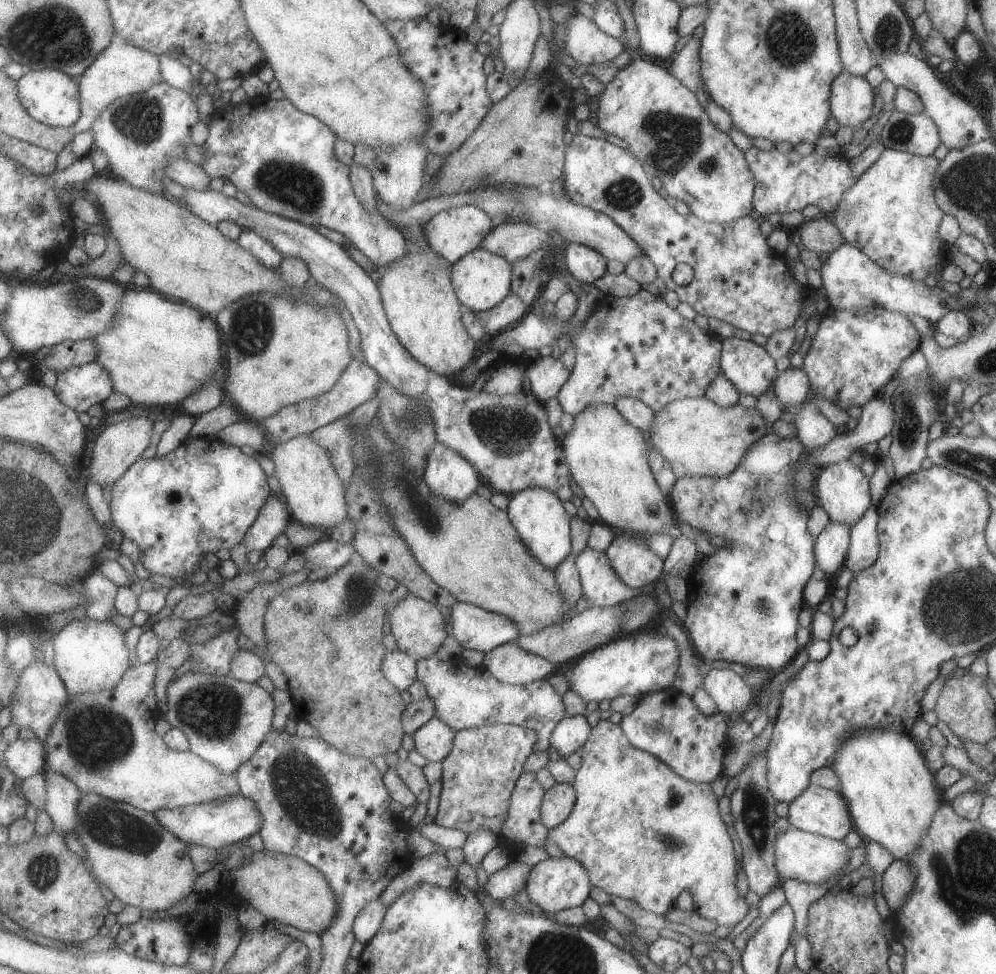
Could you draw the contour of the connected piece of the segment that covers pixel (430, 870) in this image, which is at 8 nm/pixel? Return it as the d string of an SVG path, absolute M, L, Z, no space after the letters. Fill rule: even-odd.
M442 847L440 852L417 859L412 864L412 868L403 872L394 882L390 884L388 890L383 894L382 900L390 908L398 898L402 898L412 888L420 884L435 884L448 888L458 882L458 870L453 866L446 856L446 847Z

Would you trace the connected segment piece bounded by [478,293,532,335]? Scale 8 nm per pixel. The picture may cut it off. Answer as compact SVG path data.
M510 294L510 298L506 298L502 304L489 311L482 311L478 314L478 318L485 322L488 334L501 334L508 328L514 328L514 324L518 324L532 309L528 308L528 304L518 296L518 294Z

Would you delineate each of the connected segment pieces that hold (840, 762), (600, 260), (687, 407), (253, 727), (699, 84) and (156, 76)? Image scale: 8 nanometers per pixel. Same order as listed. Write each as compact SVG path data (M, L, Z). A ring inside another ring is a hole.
M856 730L848 736L838 752L831 768L840 780L840 793L845 798L854 824L854 830L864 841L874 840L892 854L894 860L908 862L912 852L916 852L926 830L932 824L934 814L944 803L944 789L935 786L935 774L926 766L924 751L914 744L909 734L894 730Z
M567 244L566 261L569 272L588 285L594 285L598 278L606 274L606 257L586 245Z
M704 395L686 397L666 404L660 412L654 414L647 439L651 450L658 450L668 460L677 478L718 479L732 474L749 448L772 430L756 408L748 410L740 403L722 408Z
M196 670L182 674L170 684L168 704L170 712L166 718L173 727L186 731L192 751L214 762L222 772L236 775L274 732L278 710L272 693L260 684L238 680L233 674L216 676Z
M692 33L688 44L680 50L670 66L670 72L692 92L704 89L702 62L700 62L700 38Z
M117 40L102 52L100 58L88 68L79 81L82 89L83 115L80 122L75 124L78 135L91 130L94 122L116 100L133 94L142 94L151 89L154 84L165 82L165 77L160 56L128 42Z

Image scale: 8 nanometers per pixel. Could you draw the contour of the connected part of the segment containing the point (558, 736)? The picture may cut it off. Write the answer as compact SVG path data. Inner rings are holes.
M568 715L554 733L553 746L562 758L568 758L568 755L576 754L588 742L590 735L590 724L584 715Z

